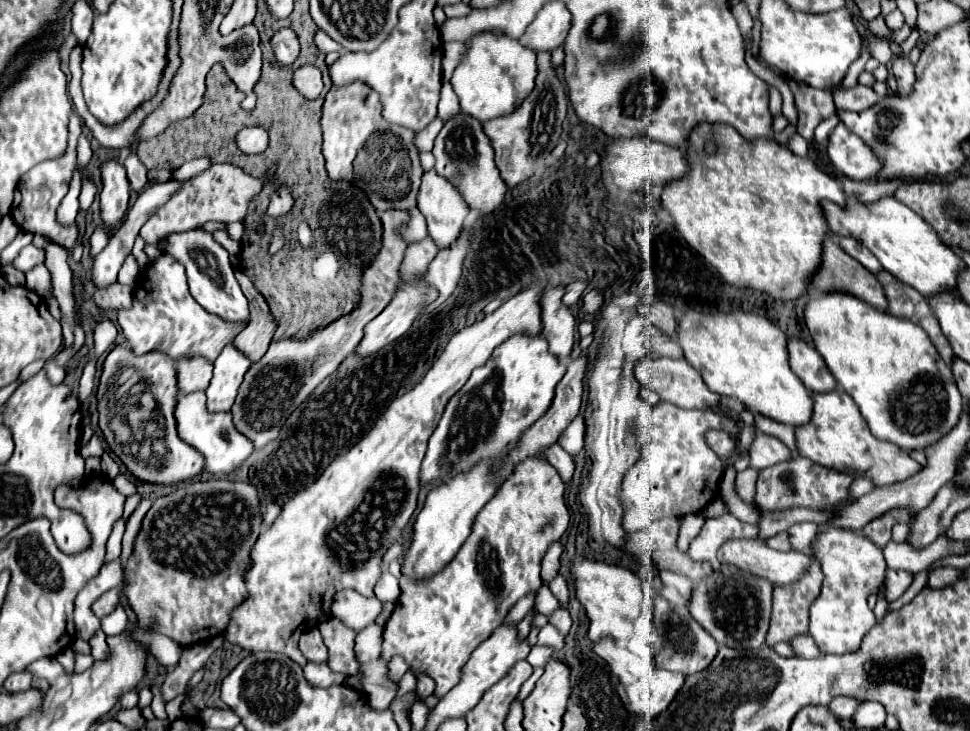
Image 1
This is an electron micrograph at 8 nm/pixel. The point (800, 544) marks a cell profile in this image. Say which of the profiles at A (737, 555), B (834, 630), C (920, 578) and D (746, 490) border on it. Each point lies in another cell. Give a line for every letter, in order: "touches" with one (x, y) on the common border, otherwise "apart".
A: touches (800, 551)
B: touches (812, 543)
C: apart
D: apart

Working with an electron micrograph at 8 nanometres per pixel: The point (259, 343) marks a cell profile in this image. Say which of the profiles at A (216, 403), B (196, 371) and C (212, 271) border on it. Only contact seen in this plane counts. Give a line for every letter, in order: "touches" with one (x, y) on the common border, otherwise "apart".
A: touches (241, 352)
B: apart
C: touches (248, 312)

